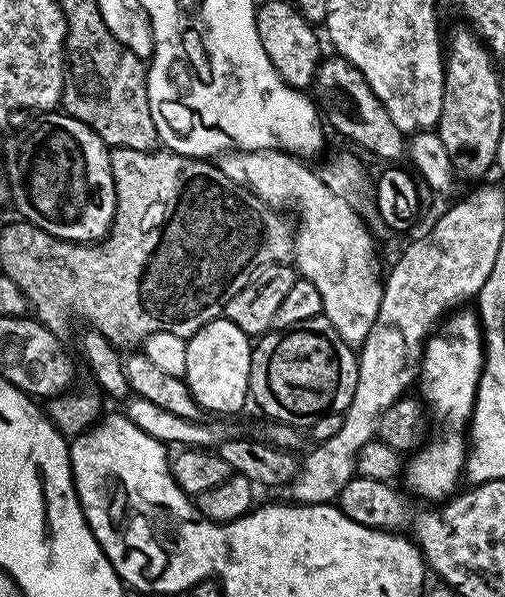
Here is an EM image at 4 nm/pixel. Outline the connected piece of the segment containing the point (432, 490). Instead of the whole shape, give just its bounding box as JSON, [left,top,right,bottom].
[404,309,485,501]

